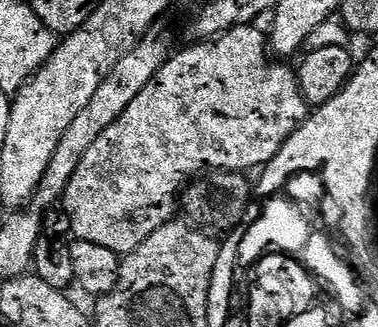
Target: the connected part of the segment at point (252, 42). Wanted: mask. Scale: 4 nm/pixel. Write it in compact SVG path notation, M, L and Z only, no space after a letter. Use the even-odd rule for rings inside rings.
M255 24L236 25L221 37L211 41L192 43L189 49L184 49L181 53L180 50L173 52L167 63L158 71L158 75L154 75L154 79L150 79L150 83L146 83L146 87L142 87L142 91L138 91L134 103L130 103L130 107L126 107L126 111L122 111L122 115L118 115L118 119L114 119L114 123L110 123L110 127L106 127L106 131L102 131L102 135L95 141L94 147L90 147L90 151L86 151L86 155L82 155L82 163L78 163L78 171L74 171L62 198L62 206L64 205L65 211L68 212L68 221L72 224L73 234L71 233L71 236L75 240L98 243L101 247L106 247L109 251L121 255L133 253L138 246L146 243L146 239L150 239L150 235L154 235L154 231L158 231L158 227L162 227L177 216L178 194L182 187L187 186L193 179L199 178L203 174L200 173L203 169L216 169L215 171L220 173L247 174L248 169L256 171L268 165L270 159L274 159L274 155L278 155L278 151L282 151L286 139L290 139L296 126L301 125L308 118L310 106L300 90L300 78L297 70L293 66L292 69L288 66L291 64L281 63L270 56L269 38L266 36L265 30L263 33L262 30L256 28L260 27Z

